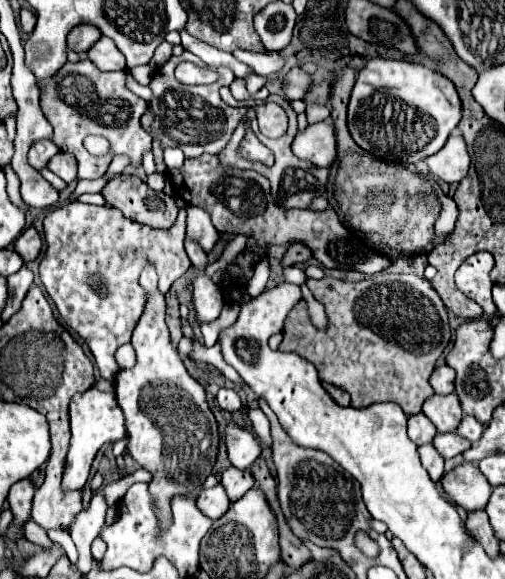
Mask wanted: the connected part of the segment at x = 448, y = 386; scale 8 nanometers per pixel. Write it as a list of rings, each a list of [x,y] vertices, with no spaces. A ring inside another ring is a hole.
[[[447,365],[437,367],[431,375],[431,387],[435,389],[435,393],[439,395],[449,395],[455,391],[455,371]]]

